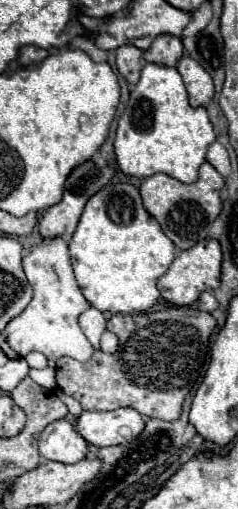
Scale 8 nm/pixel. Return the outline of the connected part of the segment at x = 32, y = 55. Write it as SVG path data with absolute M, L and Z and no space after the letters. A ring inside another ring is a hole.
M23 46L19 50L19 64L27 66L27 64L35 64L35 62L41 62L43 58L47 58L47 50L43 48L37 48L37 46Z

